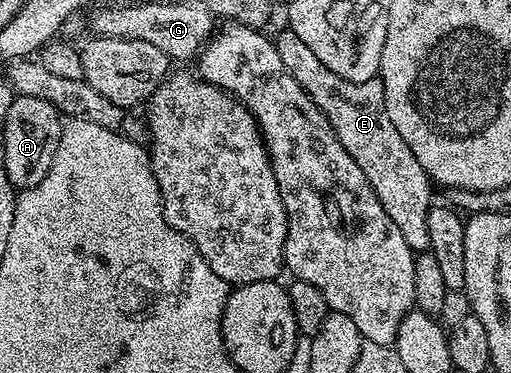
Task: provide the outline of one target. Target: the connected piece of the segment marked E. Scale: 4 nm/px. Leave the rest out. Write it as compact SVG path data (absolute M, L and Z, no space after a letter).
M283 30L276 36L278 53L288 69L288 74L300 82L300 86L316 102L316 106L328 118L336 138L340 138L340 146L352 154L352 162L364 170L364 178L368 178L368 186L380 198L380 206L384 206L384 214L396 222L400 234L404 234L404 242L414 253L428 252L430 239L428 238L428 214L432 207L430 201L430 188L432 181L430 176L416 162L416 154L408 150L408 142L400 138L400 130L392 126L392 118L388 118L386 99L384 98L384 86L381 79L375 78L368 82L348 82L340 78L316 53L303 42L296 38L296 34L289 30Z

